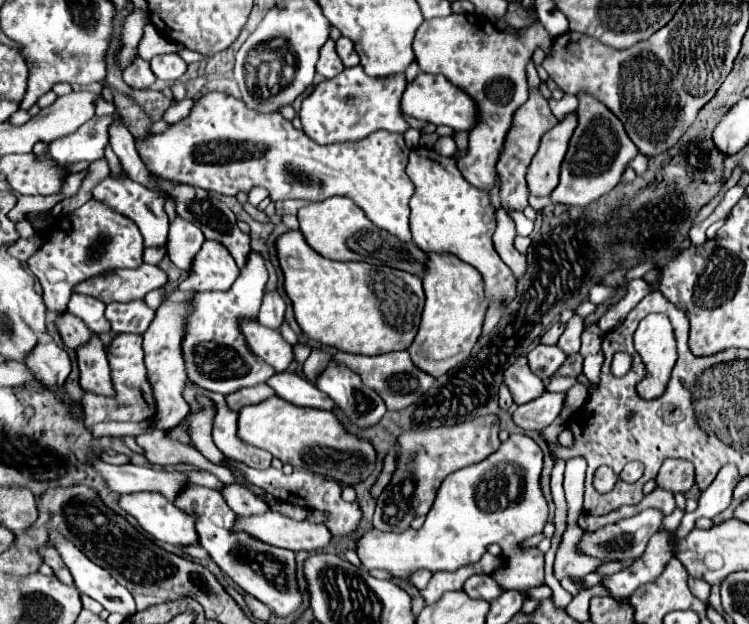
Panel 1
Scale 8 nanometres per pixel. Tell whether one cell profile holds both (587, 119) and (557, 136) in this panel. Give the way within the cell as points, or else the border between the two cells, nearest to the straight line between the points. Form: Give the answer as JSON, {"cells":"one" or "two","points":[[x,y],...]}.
{"cells":"two","points":[[550,196],[550,193],[558,186],[561,164],[566,156],[570,139],[578,126],[577,112]]}

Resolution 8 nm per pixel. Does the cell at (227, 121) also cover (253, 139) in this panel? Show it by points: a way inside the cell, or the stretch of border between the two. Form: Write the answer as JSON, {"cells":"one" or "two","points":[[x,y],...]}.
{"cells":"one","points":[[236,133]]}

